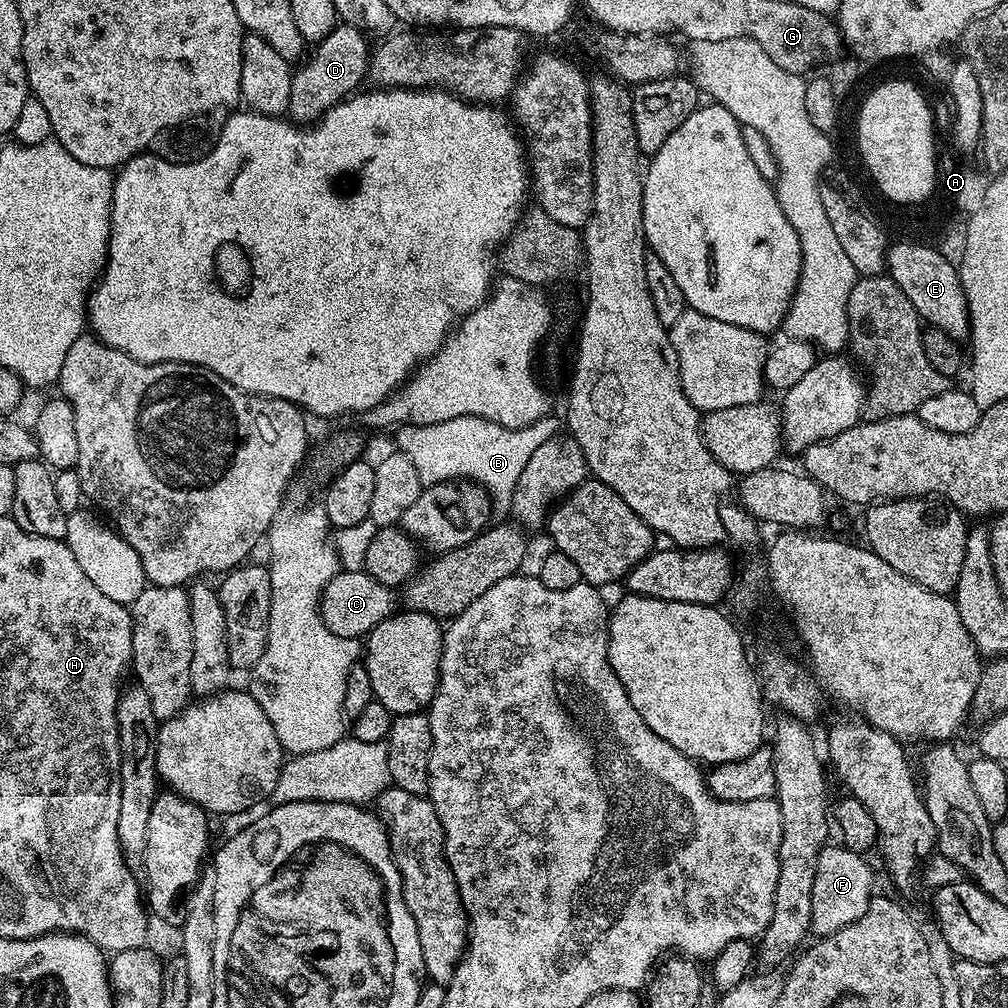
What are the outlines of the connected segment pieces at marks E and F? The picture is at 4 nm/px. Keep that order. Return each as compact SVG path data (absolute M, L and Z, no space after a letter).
M904 247L892 251L891 267L887 275L910 298L916 313L920 315L925 325L945 332L950 338L963 341L969 335L968 303L964 287L960 281L960 274L955 263L948 261L949 257L938 250L927 248Z
M825 846L818 854L818 874L814 874L814 894L810 898L810 914L812 915L811 935L823 938L850 926L850 922L858 922L862 914L866 914L868 903L874 898L872 892L872 868L865 857L858 852L851 852L843 846Z

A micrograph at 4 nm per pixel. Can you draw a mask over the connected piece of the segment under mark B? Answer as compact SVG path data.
M477 416L450 418L450 422L438 422L430 426L406 424L395 433L395 447L407 452L410 462L414 462L421 485L445 482L479 484L487 490L495 515L504 518L512 511L512 495L516 493L522 470L526 470L526 462L530 462L534 450L538 450L542 442L553 439L561 431L561 421L559 424L554 416L543 416L528 428L507 428Z

